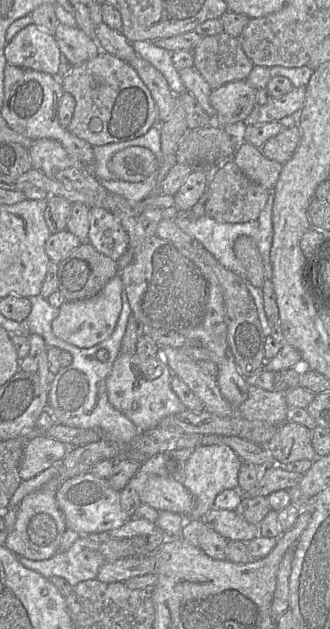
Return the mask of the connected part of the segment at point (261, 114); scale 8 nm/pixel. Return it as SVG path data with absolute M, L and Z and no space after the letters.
M293 87L288 93L272 98L265 105L257 105L245 119L244 125L280 121L301 110L306 99L306 87Z

